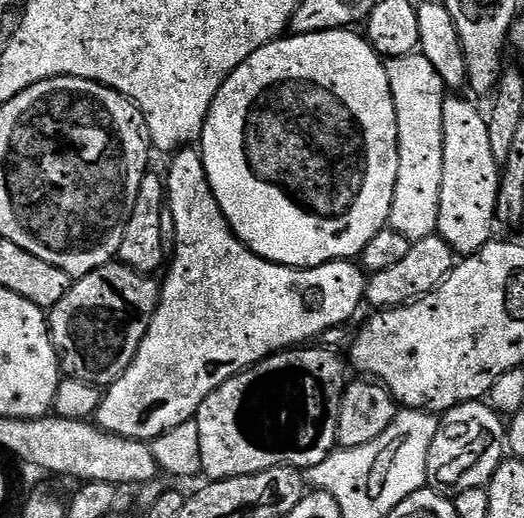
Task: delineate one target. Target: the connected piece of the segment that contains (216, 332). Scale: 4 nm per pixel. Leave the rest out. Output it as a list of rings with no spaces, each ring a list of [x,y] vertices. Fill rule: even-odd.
[[[189,145],[182,148],[181,151],[173,152],[171,159],[174,160],[170,163],[170,172],[165,172],[164,182],[168,209],[172,213],[172,221],[176,221],[176,241],[172,258],[168,263],[168,270],[165,272],[166,280],[163,278],[160,283],[158,308],[152,317],[152,325],[148,325],[148,333],[144,333],[144,341],[140,341],[140,349],[136,353],[132,365],[128,365],[124,374],[116,382],[110,384],[108,390],[103,394],[102,402],[99,403],[96,412],[96,423],[102,430],[110,431],[113,435],[120,437],[143,441],[160,437],[164,433],[168,433],[168,429],[176,429],[176,425],[189,424],[197,416],[200,405],[217,387],[224,385],[232,376],[239,375],[246,368],[255,367],[260,360],[267,359],[270,355],[276,355],[280,351],[309,344],[311,341],[317,340],[328,329],[349,324],[348,321],[357,313],[358,306],[363,306],[368,282],[367,272],[363,271],[361,266],[354,261],[335,261],[319,267],[281,267],[279,263],[273,263],[260,257],[256,252],[249,251],[246,244],[230,228],[230,222],[224,217],[224,213],[216,201],[216,193],[212,193],[212,185],[208,181],[208,173],[204,169],[201,150]]]

